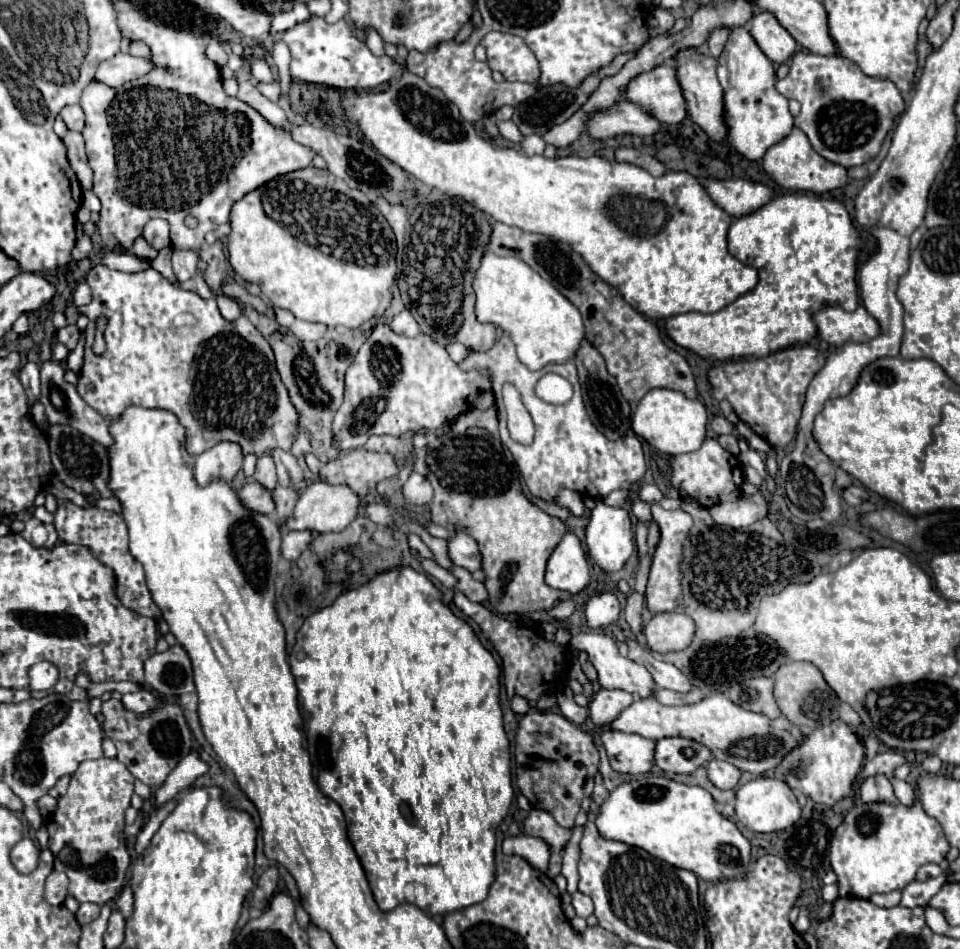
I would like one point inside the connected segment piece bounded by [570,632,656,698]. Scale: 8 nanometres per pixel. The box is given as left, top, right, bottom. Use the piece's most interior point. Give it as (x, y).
(614, 671)

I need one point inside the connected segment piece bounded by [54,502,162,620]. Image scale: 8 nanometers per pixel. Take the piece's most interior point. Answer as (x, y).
(104, 532)

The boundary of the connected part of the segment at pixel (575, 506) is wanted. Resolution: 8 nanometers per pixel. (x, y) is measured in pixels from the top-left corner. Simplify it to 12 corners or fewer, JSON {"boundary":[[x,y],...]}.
{"boundary":[[562,490],[558,504],[574,516],[584,516],[582,496],[574,490]]}

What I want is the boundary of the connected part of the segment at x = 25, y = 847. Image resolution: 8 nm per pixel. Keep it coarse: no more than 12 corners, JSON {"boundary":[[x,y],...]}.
{"boundary":[[22,838],[10,852],[14,868],[22,874],[38,866],[38,846]]}

